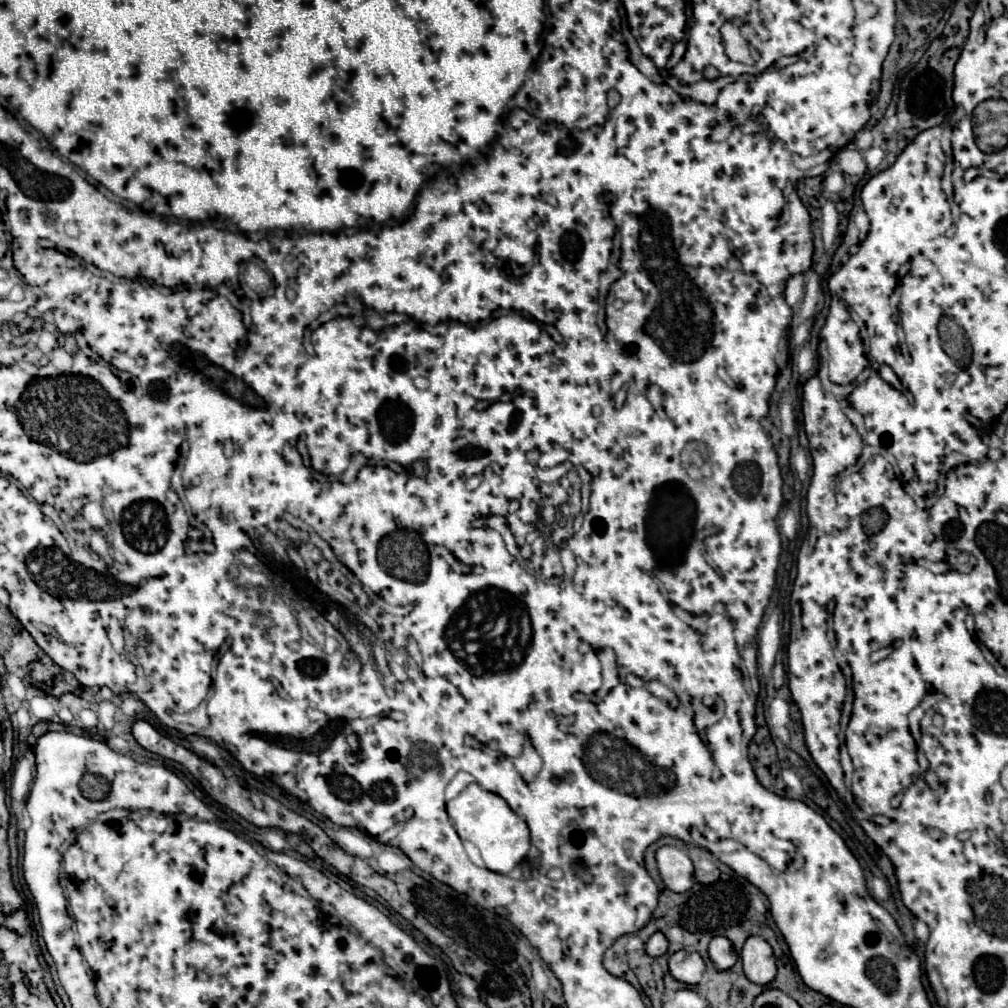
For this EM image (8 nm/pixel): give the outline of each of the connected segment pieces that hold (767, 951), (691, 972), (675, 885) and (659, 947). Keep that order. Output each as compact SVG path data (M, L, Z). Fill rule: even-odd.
M750 936L742 948L742 964L744 964L744 974L750 982L766 986L768 982L774 980L776 976L776 960L772 946L760 938L760 936Z
M680 950L676 954L670 956L670 974L684 982L684 984L698 984L702 980L702 974L706 970L706 964L702 960L702 956L698 952L686 952L686 950Z
M662 846L656 852L656 864L666 888L670 888L672 892L686 892L692 888L694 884L692 860L682 850L674 846Z
M656 932L650 936L650 940L646 942L646 952L650 956L662 956L668 950L668 938L662 932Z

